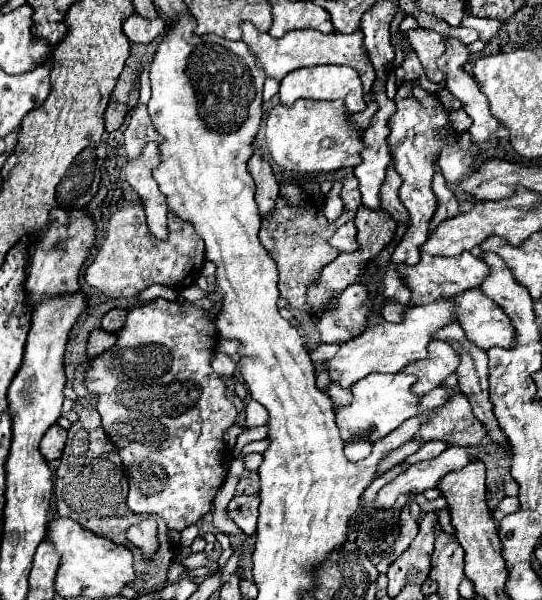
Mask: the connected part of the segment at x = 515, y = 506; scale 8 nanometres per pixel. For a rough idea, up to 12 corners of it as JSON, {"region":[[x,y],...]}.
{"region":[[503,498],[493,512],[499,522],[507,514],[519,512],[519,498]]}

